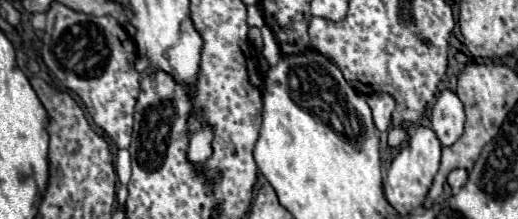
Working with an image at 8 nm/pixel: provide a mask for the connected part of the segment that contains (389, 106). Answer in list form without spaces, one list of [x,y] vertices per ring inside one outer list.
[[[379,92],[379,94],[371,94],[367,98],[371,110],[373,110],[373,120],[375,120],[375,126],[377,130],[385,132],[389,130],[391,126],[391,114],[395,110],[395,100],[391,94],[385,94],[385,92]]]

